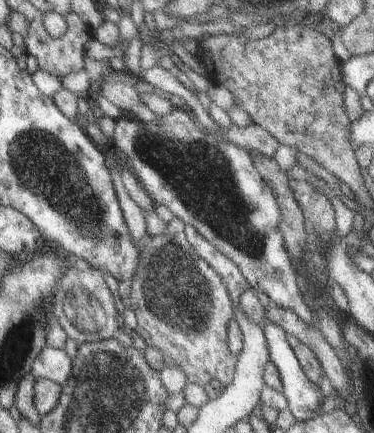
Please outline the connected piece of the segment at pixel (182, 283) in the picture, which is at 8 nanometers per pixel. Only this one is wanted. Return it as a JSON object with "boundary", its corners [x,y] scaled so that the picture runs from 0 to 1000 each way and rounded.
{"boundary":[[[460,501],[430,543],[396,545],[374,568],[364,626],[348,649],[348,711],[364,730],[358,767],[390,792],[390,799],[422,808],[439,845],[471,843],[497,866],[500,891],[540,894],[575,875],[588,891],[604,894],[623,875],[628,829],[610,815],[604,801],[604,755],[623,732],[620,704],[610,667],[583,640],[583,630],[524,589],[495,552],[495,520],[481,506]]]}

